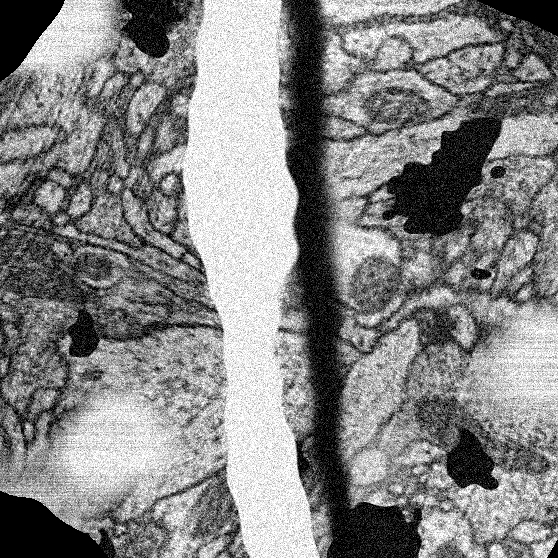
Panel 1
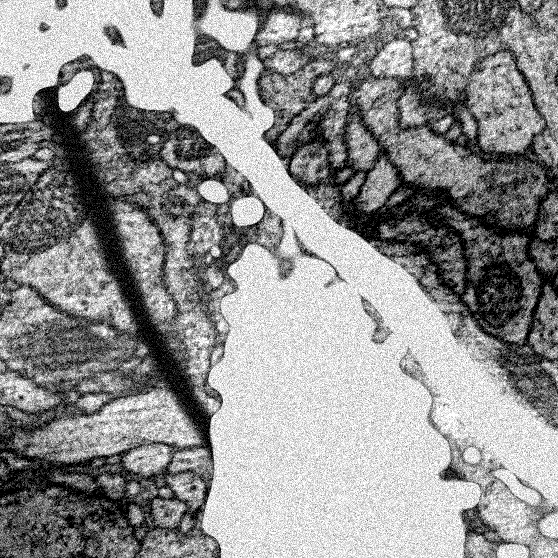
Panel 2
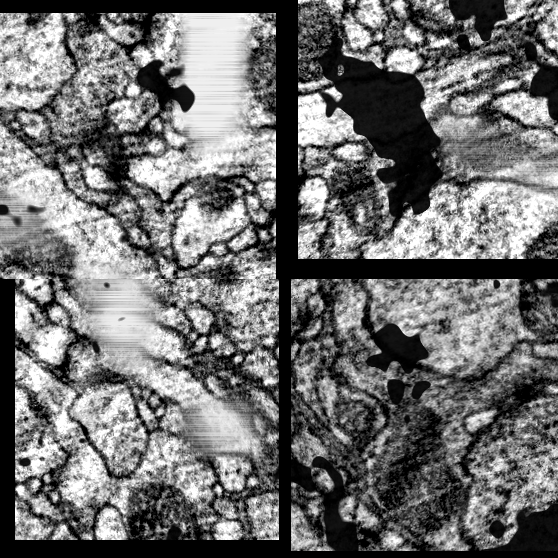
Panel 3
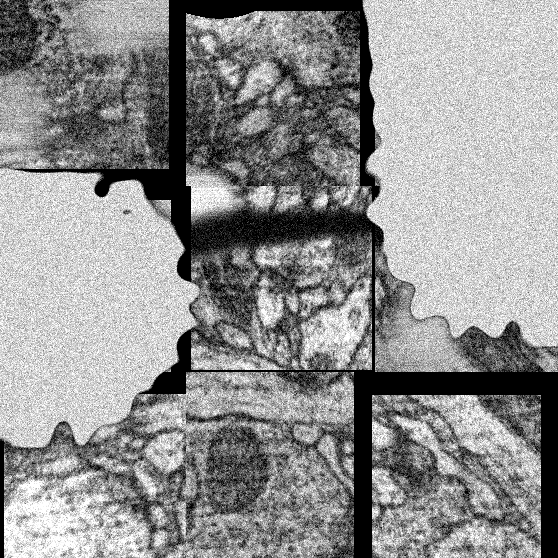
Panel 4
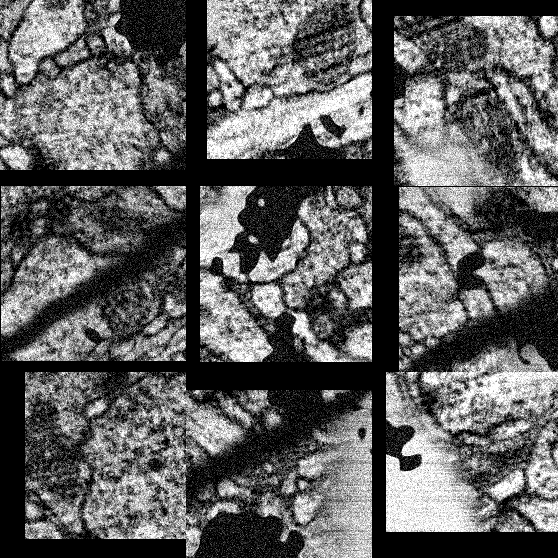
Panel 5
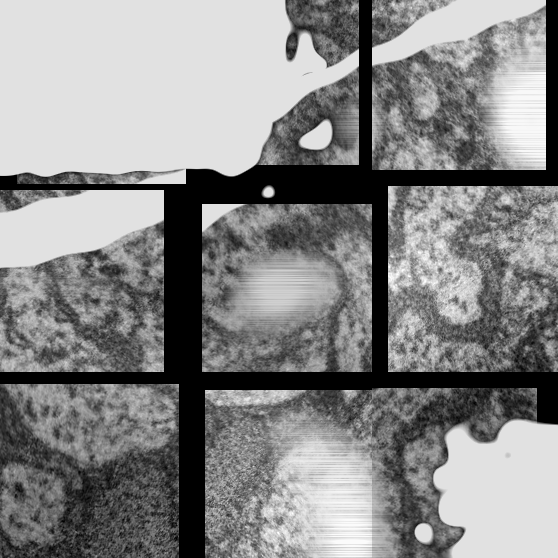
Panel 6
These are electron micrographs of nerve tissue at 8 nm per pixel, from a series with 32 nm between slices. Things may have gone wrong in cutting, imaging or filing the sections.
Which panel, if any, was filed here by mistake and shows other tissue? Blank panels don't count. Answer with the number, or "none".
6

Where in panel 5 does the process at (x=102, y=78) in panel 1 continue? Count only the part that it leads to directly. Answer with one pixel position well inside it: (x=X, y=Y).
(x=191, y=542)

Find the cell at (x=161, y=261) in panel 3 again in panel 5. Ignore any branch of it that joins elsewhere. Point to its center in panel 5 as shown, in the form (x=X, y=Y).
(x=6, y=85)

